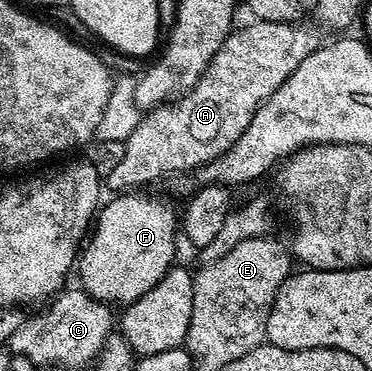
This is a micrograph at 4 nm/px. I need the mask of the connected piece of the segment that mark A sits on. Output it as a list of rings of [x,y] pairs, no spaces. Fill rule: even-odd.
[[[256,20],[252,24],[244,29],[236,28],[228,35],[217,55],[213,55],[209,67],[205,67],[194,89],[166,105],[156,105],[142,118],[139,128],[133,131],[133,135],[129,135],[125,143],[125,159],[121,159],[121,163],[117,163],[113,171],[109,171],[105,179],[106,188],[108,185],[115,189],[113,191],[135,191],[140,188],[138,185],[147,185],[158,177],[171,177],[174,173],[185,172],[186,169],[200,169],[202,165],[209,164],[225,151],[229,151],[229,147],[233,147],[245,127],[249,127],[253,115],[270,99],[273,91],[277,91],[277,87],[281,87],[281,83],[285,83],[285,79],[289,79],[289,75],[297,71],[299,64],[321,44],[320,38],[315,38],[314,31],[306,29],[300,23]]]

